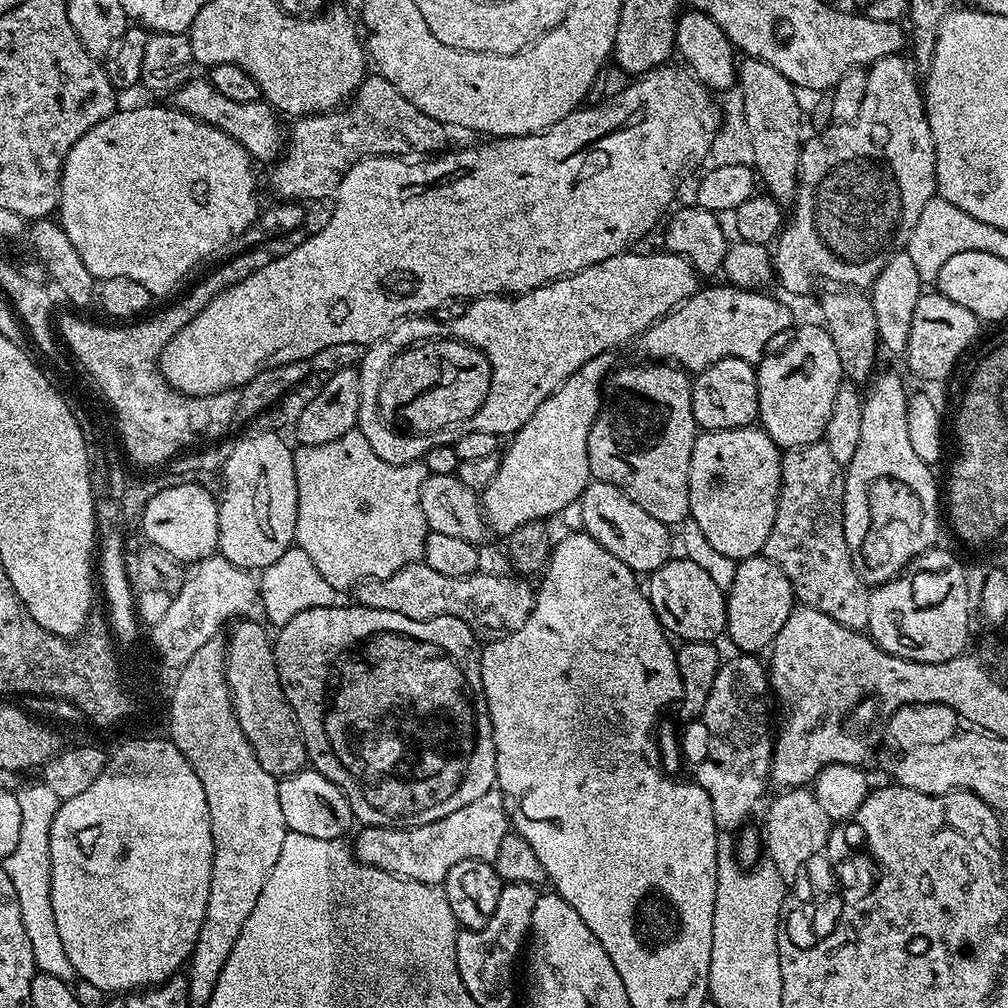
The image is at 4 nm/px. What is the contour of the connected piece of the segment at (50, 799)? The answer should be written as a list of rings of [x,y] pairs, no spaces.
[[[43,782],[28,784],[16,792],[18,810],[21,811],[22,828],[18,830],[18,842],[13,852],[3,857],[2,866],[14,886],[18,910],[22,916],[22,926],[26,926],[26,938],[30,938],[30,950],[34,954],[37,972],[45,972],[54,978],[64,980],[70,986],[77,983],[74,962],[66,958],[66,946],[58,938],[58,928],[54,922],[49,884],[52,881],[48,862],[48,834],[54,814],[60,809],[61,800]]]

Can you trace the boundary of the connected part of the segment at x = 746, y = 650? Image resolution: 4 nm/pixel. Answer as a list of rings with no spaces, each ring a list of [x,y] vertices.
[[[763,554],[751,556],[739,561],[734,574],[734,582],[726,594],[728,601],[727,639],[737,644],[744,654],[760,654],[776,639],[778,630],[786,626],[786,618],[790,618],[797,598],[792,593],[792,583],[786,574],[774,562],[770,562]]]

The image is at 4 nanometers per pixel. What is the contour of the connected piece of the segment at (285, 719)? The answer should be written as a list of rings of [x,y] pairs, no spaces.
[[[252,618],[233,624],[236,625],[228,636],[228,653],[223,654],[222,663],[237,726],[253,748],[253,754],[263,770],[277,778],[293,776],[305,767],[304,743],[280,685],[276,659],[272,653],[273,641],[264,633],[265,625],[255,624]]]

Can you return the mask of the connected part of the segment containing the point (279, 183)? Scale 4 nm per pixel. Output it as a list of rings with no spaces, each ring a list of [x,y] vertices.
[[[336,112],[331,113],[317,113],[315,116],[301,117],[297,119],[293,124],[295,124],[293,130],[291,128],[288,140],[289,144],[285,149],[284,155],[278,160],[271,169],[272,172],[272,182],[276,189],[292,194],[294,198],[300,198],[296,196],[306,196],[305,199],[325,199],[329,197],[336,189],[337,185],[340,184],[340,180],[345,173],[352,169],[353,164],[348,162],[344,164],[342,168],[334,166],[336,164],[336,158],[332,158],[332,152],[334,152],[334,142],[336,138],[330,138],[330,136],[340,136],[338,130],[338,122],[343,119],[343,115]]]

